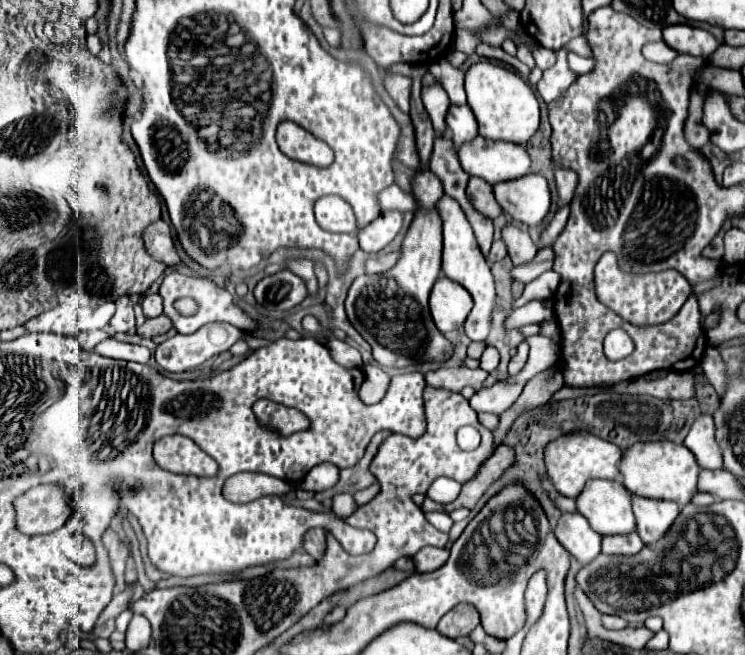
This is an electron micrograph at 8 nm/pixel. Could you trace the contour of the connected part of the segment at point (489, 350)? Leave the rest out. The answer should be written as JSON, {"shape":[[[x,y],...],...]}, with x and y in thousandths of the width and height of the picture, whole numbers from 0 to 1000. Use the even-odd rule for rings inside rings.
{"shape":[[[654,528],[646,544],[646,562],[651,568],[662,568],[667,562],[667,556],[670,556],[670,537],[662,528]]]}

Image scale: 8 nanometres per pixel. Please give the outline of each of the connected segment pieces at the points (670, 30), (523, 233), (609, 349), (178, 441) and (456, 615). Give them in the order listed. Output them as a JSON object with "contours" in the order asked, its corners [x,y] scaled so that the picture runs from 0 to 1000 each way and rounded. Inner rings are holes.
{"contours":[[[[906,37],[906,40],[895,40],[890,46],[890,61],[909,76],[911,82],[928,82],[928,85],[954,85],[965,64],[962,58],[941,43],[930,43],[922,37]]],[[[681,342],[675,348],[675,366],[681,373],[683,391],[691,406],[710,403],[715,397],[715,391],[721,388],[721,379],[718,379],[707,348],[702,348],[699,342]]],[[[820,504],[812,516],[812,540],[820,550],[839,547],[850,534],[850,519],[836,504]]],[[[240,663],[216,669],[205,684],[205,696],[219,718],[230,718],[235,724],[283,728],[294,716],[291,705],[274,692],[256,669]]],[[[613,922],[595,940],[595,947],[587,953],[587,962],[600,974],[630,971],[640,950],[643,950],[640,931],[632,922]]]]}

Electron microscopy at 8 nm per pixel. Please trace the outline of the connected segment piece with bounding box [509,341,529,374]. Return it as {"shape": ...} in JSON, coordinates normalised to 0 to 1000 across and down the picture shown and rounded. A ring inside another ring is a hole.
{"shape":[[[702,521],[694,528],[694,540],[686,547],[683,553],[683,571],[694,571],[705,553],[707,553],[707,537],[710,537],[710,528]]]}

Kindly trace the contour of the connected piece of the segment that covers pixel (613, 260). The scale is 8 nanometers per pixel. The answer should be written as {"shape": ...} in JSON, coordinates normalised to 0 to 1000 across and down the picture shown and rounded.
{"shape":[[[812,385],[801,400],[799,440],[801,440],[801,455],[812,467],[817,467],[839,489],[855,498],[890,495],[901,489],[906,476],[919,464],[922,452],[928,449],[928,437],[914,415],[909,412],[887,412],[887,415],[868,415],[868,418],[839,415],[831,409],[828,391],[823,385]]]}

